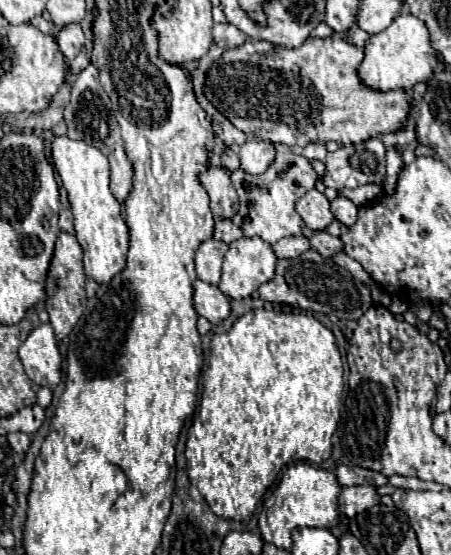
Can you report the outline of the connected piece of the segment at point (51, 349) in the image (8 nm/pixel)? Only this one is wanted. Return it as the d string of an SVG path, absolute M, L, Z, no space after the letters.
M50 324L34 328L18 350L24 370L38 386L56 388L62 380L62 356Z

